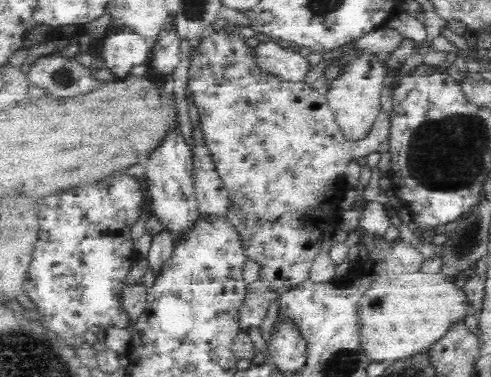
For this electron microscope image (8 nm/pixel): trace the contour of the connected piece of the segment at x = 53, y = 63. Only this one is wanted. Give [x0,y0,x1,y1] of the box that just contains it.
[26,52,101,98]

